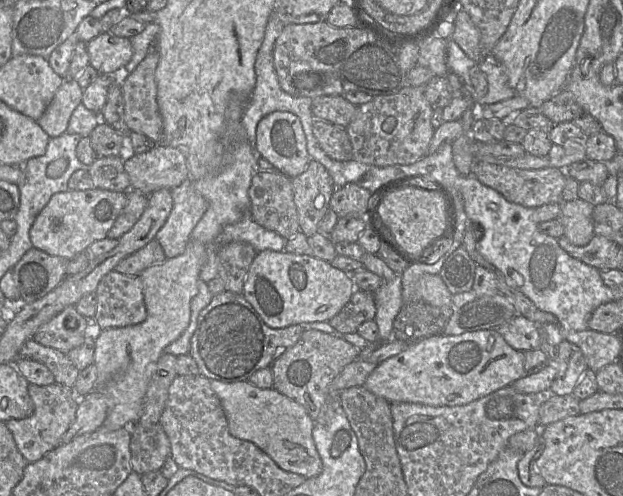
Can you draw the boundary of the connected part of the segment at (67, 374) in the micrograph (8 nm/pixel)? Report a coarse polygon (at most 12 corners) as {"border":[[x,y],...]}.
{"border":[[31,339],[19,358],[43,363],[56,384],[74,388],[79,370],[67,354]]}

